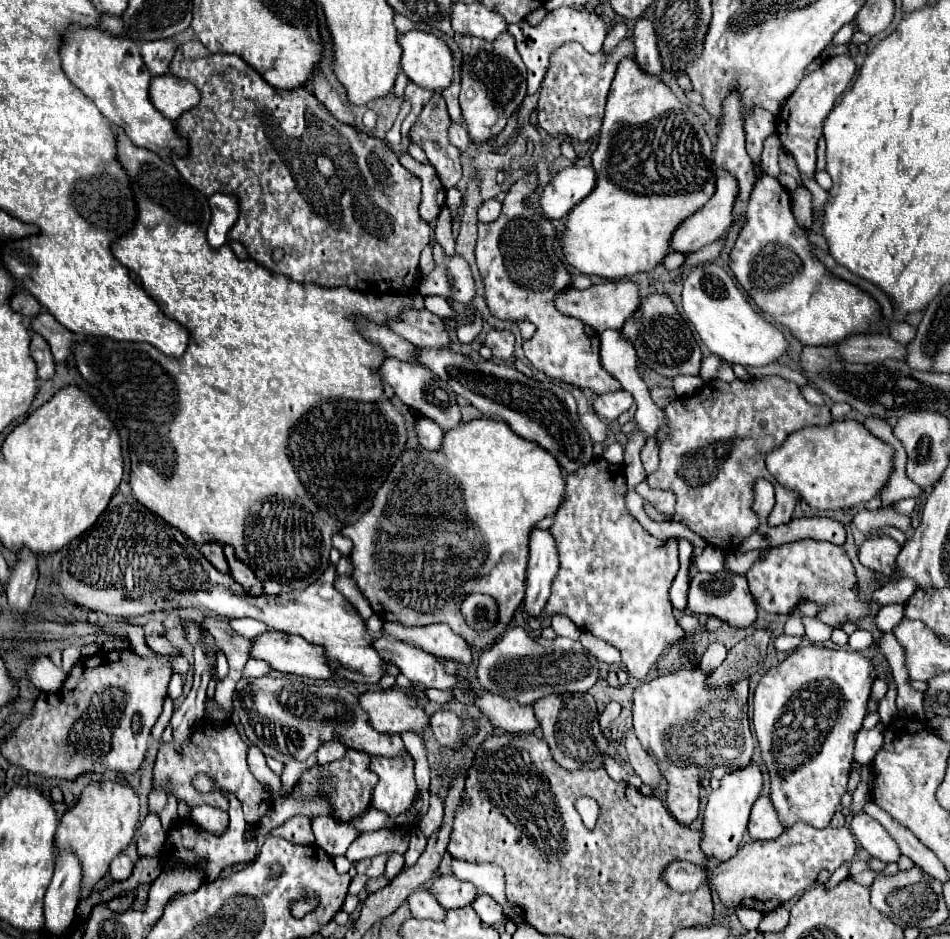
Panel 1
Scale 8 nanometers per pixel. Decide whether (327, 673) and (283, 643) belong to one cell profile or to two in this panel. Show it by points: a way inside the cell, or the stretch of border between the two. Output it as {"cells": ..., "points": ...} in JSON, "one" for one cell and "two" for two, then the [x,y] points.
{"cells":"one","points":[[281,644]]}

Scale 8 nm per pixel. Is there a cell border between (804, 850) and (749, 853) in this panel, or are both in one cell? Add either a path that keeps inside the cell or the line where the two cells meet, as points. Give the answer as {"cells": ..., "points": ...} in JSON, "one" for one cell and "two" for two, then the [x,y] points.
{"cells":"one","points":[[771,860]]}

